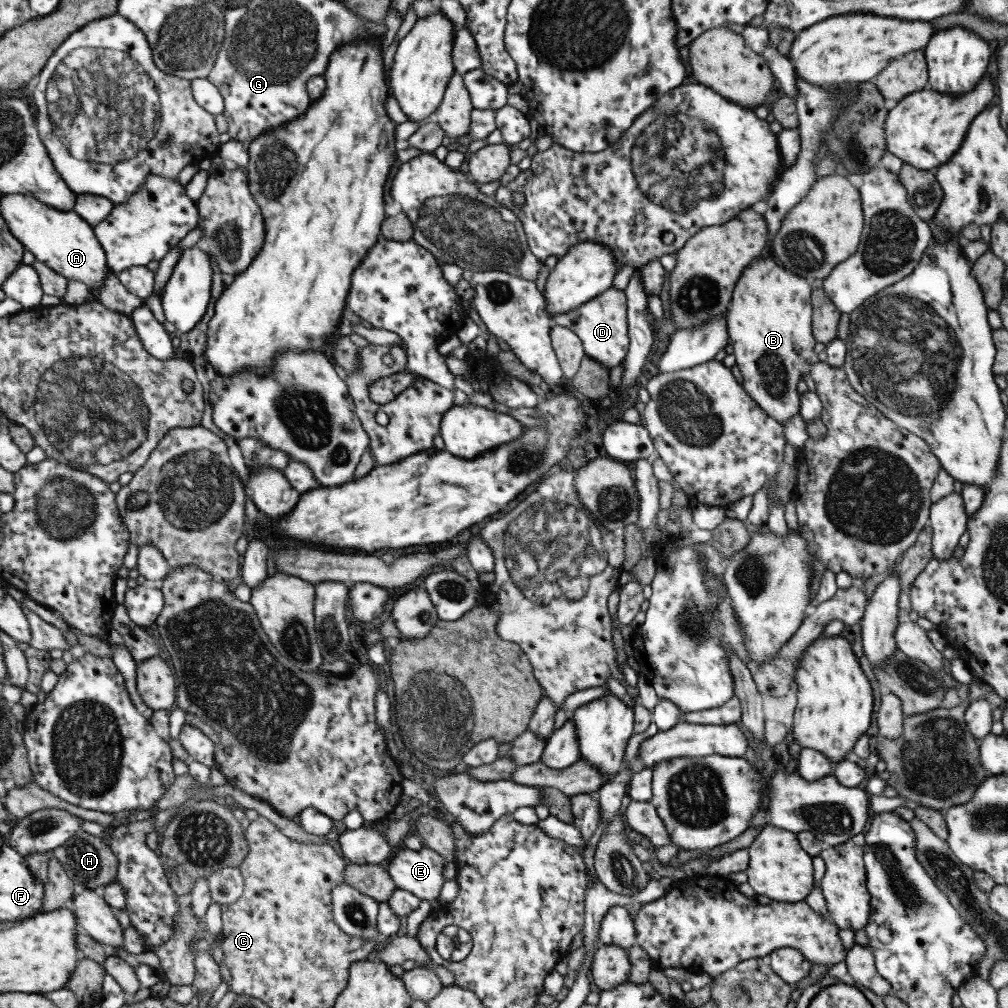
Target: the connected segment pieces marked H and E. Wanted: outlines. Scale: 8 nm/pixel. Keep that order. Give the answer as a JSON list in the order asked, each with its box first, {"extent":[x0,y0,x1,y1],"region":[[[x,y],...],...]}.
[{"extent":[48,830,117,890],"region":[[[77,830],[74,836],[71,836],[61,846],[57,846],[48,852],[53,855],[67,873],[71,881],[82,884],[85,889],[99,890],[106,884],[114,881],[116,875],[117,859],[111,852],[105,838],[95,837],[85,832]]]},{"extent":[384,846,445,901],"region":[[[400,846],[384,863],[395,888],[411,892],[421,901],[437,900],[443,884],[441,869],[445,861],[433,850],[409,850]]]}]

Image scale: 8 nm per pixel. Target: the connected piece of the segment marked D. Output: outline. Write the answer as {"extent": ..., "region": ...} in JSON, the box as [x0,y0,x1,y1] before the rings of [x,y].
{"extent":[551,287,628,370],"region":[[[609,287],[608,290],[597,294],[596,298],[577,306],[577,309],[551,316],[551,324],[563,326],[575,333],[581,342],[584,356],[609,370],[621,364],[627,354],[628,334],[625,318],[626,299],[623,291]]]}

